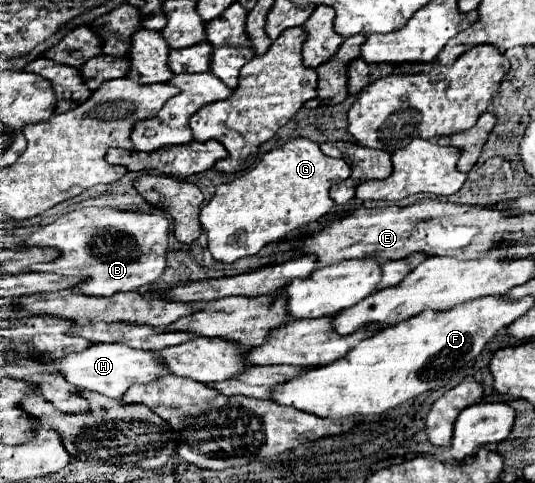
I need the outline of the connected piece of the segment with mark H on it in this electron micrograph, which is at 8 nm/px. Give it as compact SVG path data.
M97 343L87 347L81 353L69 353L55 361L57 373L61 373L71 385L79 389L89 389L95 393L101 393L105 397L121 399L123 393L133 383L149 383L159 379L163 373L167 373L165 365L155 357L153 351L141 351L131 349L121 343Z

